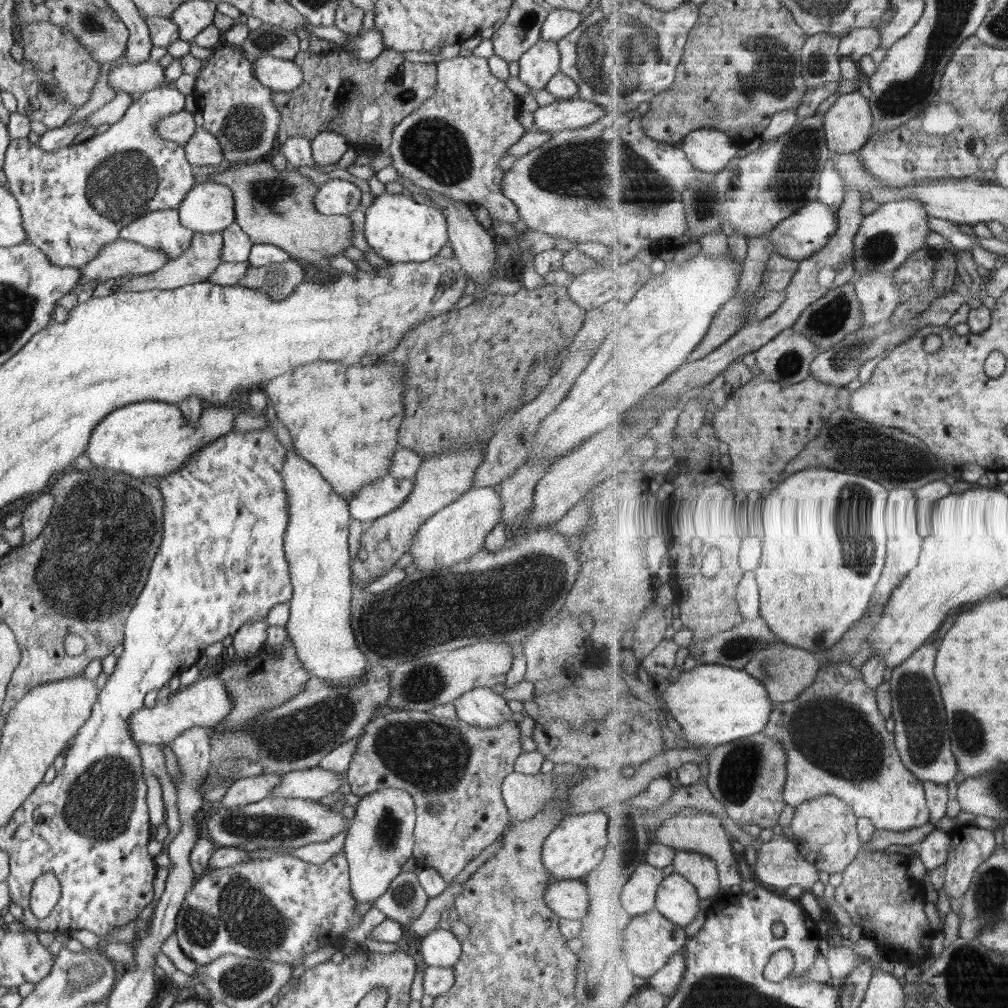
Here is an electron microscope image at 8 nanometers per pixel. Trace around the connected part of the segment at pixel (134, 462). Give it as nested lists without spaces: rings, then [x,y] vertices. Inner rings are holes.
[[[142,401],[113,410],[100,420],[100,424],[92,430],[85,453],[91,462],[100,468],[112,469],[116,472],[126,473],[134,478],[146,478],[146,476],[164,476],[164,474],[177,473],[189,460],[201,451],[207,444],[218,440],[234,431],[234,413],[229,406],[219,404],[203,409],[198,423],[188,423],[178,405],[167,402]]]

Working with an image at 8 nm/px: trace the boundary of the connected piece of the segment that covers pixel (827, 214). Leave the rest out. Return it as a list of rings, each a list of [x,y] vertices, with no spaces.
[[[818,200],[803,208],[794,216],[781,222],[773,231],[769,238],[775,242],[778,252],[784,256],[789,256],[794,260],[806,260],[830,244],[832,238],[836,236],[840,228],[839,210],[826,202]]]

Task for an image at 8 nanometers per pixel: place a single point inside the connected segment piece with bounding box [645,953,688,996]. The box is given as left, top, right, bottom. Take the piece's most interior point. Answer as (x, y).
(668, 980)

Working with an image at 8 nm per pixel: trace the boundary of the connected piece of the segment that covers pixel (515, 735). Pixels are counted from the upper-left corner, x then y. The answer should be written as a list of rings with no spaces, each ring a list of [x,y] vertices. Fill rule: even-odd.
[[[413,710],[392,711],[392,713],[388,713],[385,716],[374,717],[364,727],[363,733],[359,736],[358,744],[356,744],[356,748],[354,749],[354,754],[352,754],[352,760],[349,762],[350,766],[348,766],[345,782],[350,785],[352,793],[360,798],[364,798],[364,796],[368,796],[368,794],[372,794],[372,792],[380,788],[406,790],[406,794],[412,796],[412,800],[416,806],[416,824],[415,830],[413,831],[414,849],[412,850],[412,854],[416,858],[418,866],[435,868],[446,884],[449,884],[452,883],[452,880],[460,874],[460,871],[464,870],[464,868],[466,868],[476,856],[480,855],[486,847],[500,840],[504,830],[508,827],[509,815],[501,796],[501,787],[506,776],[514,772],[515,760],[524,752],[520,746],[520,736],[518,724],[514,720],[497,725],[496,727],[482,728],[472,726],[470,723],[460,718],[438,718],[438,716],[432,715],[430,712],[418,712]],[[434,802],[436,802],[436,804],[442,804],[442,811],[440,811],[440,813],[434,813],[434,811],[430,809],[430,804],[434,804]]]

